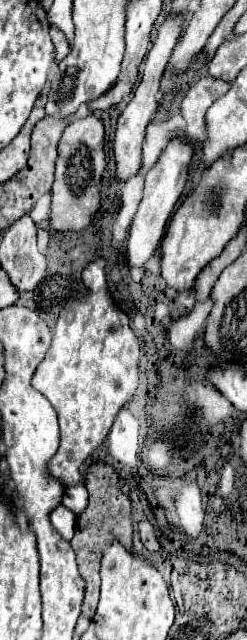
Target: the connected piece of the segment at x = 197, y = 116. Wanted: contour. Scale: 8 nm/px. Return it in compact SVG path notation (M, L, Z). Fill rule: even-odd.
M200 78L182 100L182 116L186 120L186 138L204 142L204 114L224 92L228 92L230 82L216 78Z

